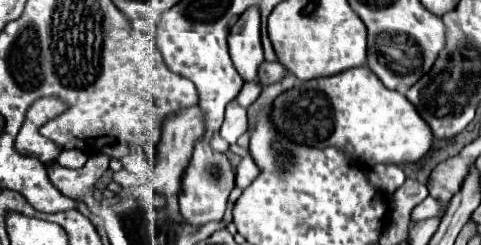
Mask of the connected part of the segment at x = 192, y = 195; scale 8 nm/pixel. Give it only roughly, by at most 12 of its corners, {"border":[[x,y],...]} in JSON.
{"border":[[202,138],[180,192],[182,218],[220,222],[234,166]]}

